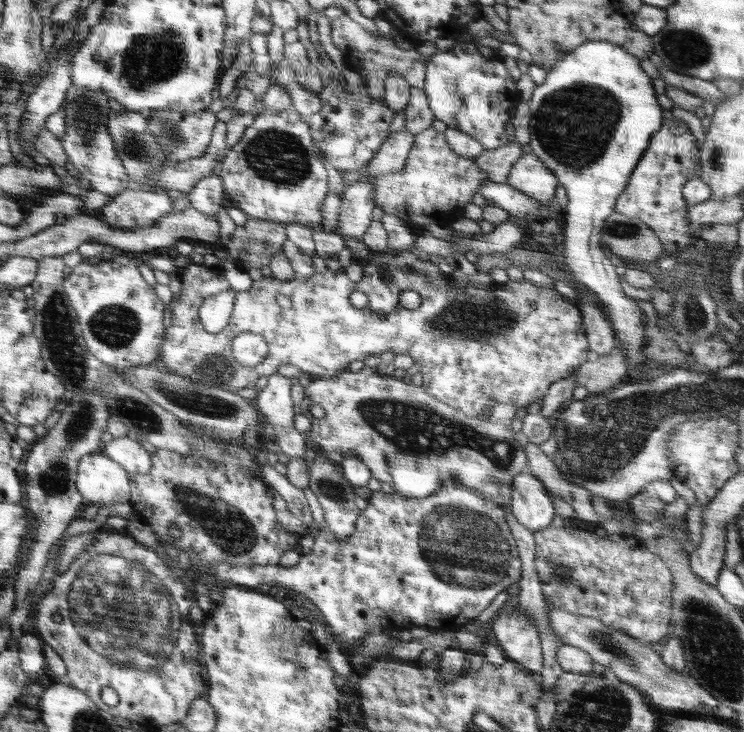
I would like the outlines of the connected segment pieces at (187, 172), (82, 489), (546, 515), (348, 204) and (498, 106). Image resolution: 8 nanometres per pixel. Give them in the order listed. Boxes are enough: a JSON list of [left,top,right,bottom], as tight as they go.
[[149,119,227,194],[76,451,133,506],[509,470,557,532],[335,174,375,240],[424,42,522,149]]

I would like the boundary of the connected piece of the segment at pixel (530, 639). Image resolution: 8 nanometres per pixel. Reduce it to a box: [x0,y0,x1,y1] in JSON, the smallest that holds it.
[492,613,543,674]

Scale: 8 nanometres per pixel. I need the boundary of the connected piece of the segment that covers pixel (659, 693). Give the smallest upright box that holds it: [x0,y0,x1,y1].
[546,607,718,715]

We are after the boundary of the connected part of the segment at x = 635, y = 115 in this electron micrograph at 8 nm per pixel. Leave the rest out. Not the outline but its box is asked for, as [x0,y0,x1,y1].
[528,40,666,371]

